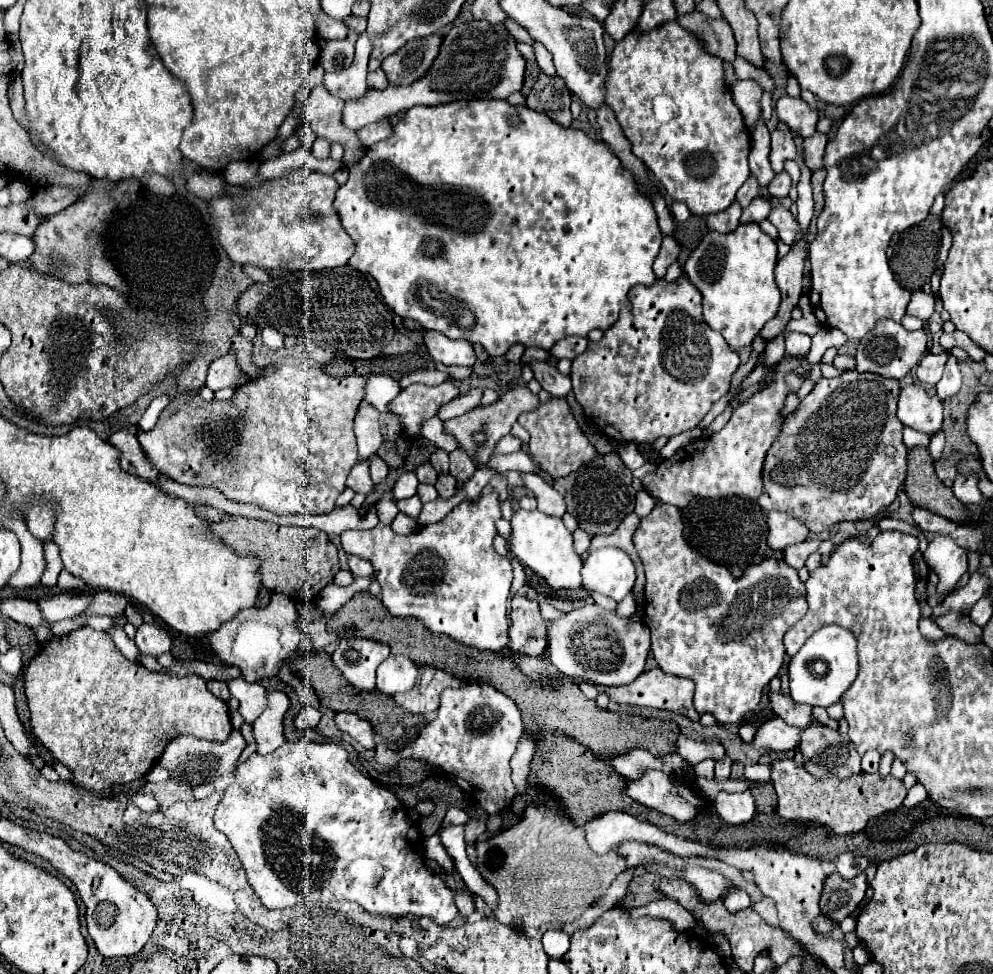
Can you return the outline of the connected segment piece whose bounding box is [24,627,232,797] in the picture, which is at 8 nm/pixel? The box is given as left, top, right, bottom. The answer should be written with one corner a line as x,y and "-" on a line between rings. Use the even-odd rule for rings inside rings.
80,627
46,641
40,647
40,653
30,659
24,671
24,683
34,735
50,749
54,759
70,767
72,783
80,789
92,791
96,797
106,797
118,783
130,783
144,777
164,751
166,743
178,735
224,741
232,731
228,705
206,689
202,677
170,677
166,673
152,673
144,665
126,659
106,631
96,631
92,627

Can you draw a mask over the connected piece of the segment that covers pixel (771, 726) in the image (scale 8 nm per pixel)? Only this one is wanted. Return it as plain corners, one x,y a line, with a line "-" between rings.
774,717
770,721
766,721
754,739
754,747
756,749
774,749
774,751
788,751
788,749
796,749
796,745
800,743
800,733
804,729
800,727
790,727
784,719

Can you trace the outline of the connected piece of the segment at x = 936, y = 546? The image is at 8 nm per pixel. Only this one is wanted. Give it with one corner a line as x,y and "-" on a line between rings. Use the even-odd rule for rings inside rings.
936,535
924,551
924,559
932,571
940,571
942,593
950,591
968,569
966,549
956,545
948,535

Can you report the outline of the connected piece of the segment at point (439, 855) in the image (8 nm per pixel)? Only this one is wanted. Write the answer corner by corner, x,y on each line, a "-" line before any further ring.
432,835
430,839
424,841
424,853
426,853
426,859
436,861
436,863
442,867
442,873
444,873
444,875
450,875
450,873
454,871
454,861
452,861
450,855
446,853
446,849
442,847
438,835

